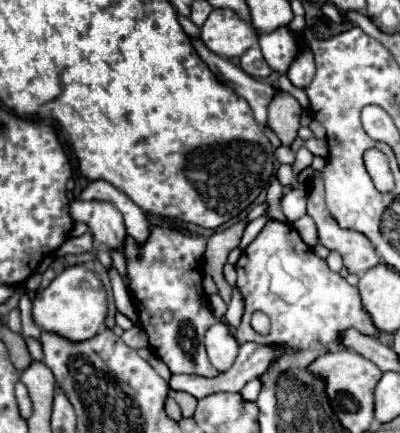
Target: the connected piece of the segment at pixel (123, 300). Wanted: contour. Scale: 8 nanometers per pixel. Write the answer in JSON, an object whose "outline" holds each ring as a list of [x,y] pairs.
{"outline":[[[115,268],[109,270],[109,278],[111,278],[111,284],[113,284],[113,294],[115,294],[115,304],[117,304],[117,310],[123,312],[125,316],[129,316],[133,322],[137,322],[137,308],[131,300],[131,294],[127,290],[127,286],[123,284],[121,276],[117,274]]]}

